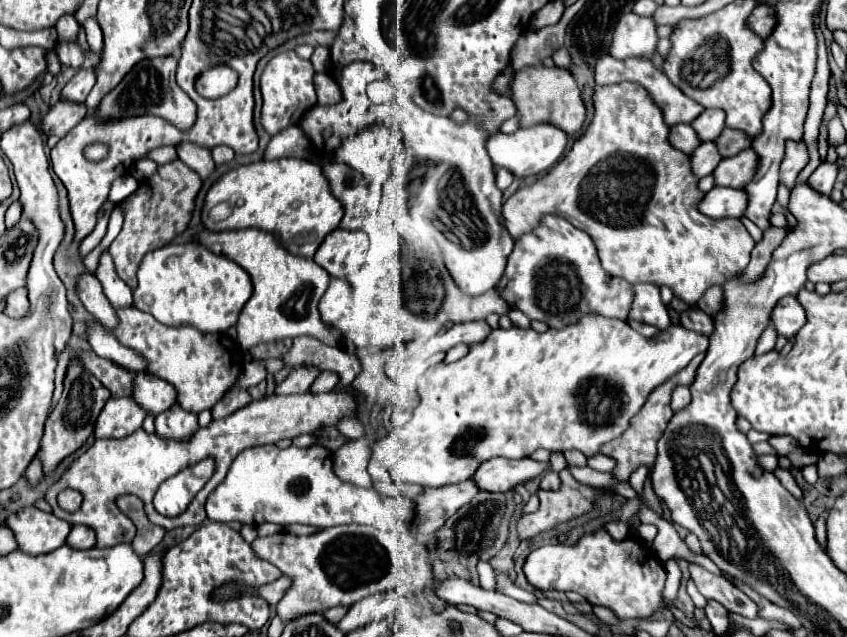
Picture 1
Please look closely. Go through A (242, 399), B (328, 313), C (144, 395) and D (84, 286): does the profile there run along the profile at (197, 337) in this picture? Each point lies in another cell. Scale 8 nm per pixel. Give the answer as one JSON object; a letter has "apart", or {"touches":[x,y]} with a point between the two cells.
{"A":{"touches":[220,398]},"B":"apart","C":{"touches":[166,381]},"D":{"touches":[116,320]}}

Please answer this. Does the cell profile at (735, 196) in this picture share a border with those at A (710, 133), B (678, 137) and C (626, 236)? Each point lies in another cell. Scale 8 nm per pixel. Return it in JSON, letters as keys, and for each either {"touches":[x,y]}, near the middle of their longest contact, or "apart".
{"A":"apart","B":"apart","C":{"touches":[710,216]}}

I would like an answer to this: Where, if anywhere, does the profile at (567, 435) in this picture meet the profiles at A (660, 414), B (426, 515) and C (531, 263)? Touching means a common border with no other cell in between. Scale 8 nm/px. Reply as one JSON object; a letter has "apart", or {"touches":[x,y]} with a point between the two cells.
{"A":{"touches":[647,399]},"B":{"touches":[448,484]},"C":{"touches":[588,314]}}

